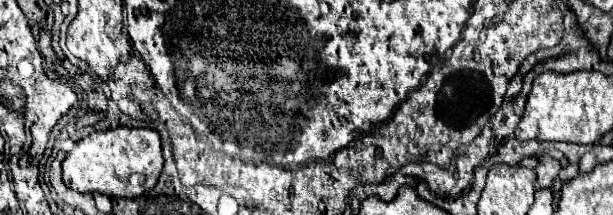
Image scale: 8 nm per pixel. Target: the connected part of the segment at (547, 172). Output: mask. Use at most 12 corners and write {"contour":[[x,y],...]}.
{"contour":[[539,156],[535,188],[551,188],[561,164]]}

